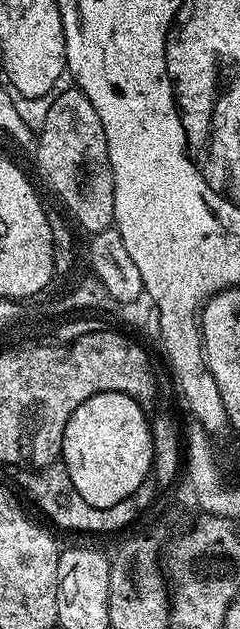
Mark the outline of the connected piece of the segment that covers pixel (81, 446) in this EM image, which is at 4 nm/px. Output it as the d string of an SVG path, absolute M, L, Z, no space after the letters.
M103 392L84 400L67 420L60 461L70 474L75 492L97 509L111 508L131 495L150 477L152 429L136 399L119 392Z

